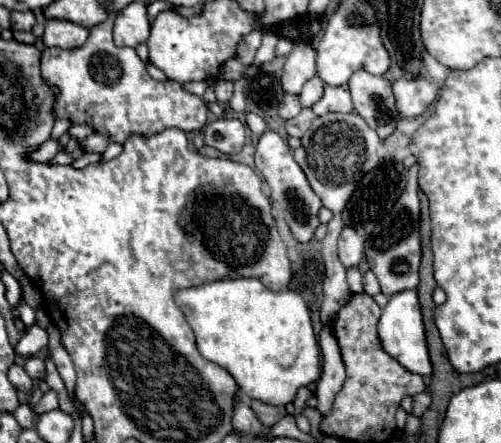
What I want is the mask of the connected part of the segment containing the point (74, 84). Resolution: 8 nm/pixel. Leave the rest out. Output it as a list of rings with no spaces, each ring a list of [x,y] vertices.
[[[107,18],[105,22],[91,28],[91,34],[83,46],[73,48],[73,50],[63,50],[63,48],[43,50],[43,56],[41,56],[43,82],[59,90],[55,94],[55,104],[53,104],[55,118],[71,120],[73,124],[87,124],[97,134],[105,134],[109,142],[117,142],[117,144],[125,144],[127,138],[135,134],[153,136],[167,128],[179,128],[183,132],[201,130],[207,124],[207,114],[209,114],[205,100],[197,94],[187,92],[183,84],[175,80],[165,80],[165,82],[153,80],[147,74],[145,64],[137,56],[135,48],[119,48],[113,44],[111,30],[113,30],[113,18]]]

